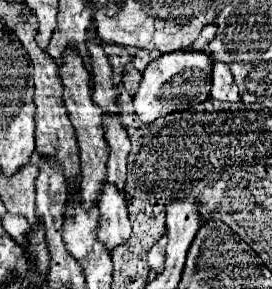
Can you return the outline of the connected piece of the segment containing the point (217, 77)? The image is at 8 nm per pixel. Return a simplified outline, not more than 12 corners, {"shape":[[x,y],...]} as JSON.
{"shape":[[212,60],[212,98],[238,102],[228,64]]}

